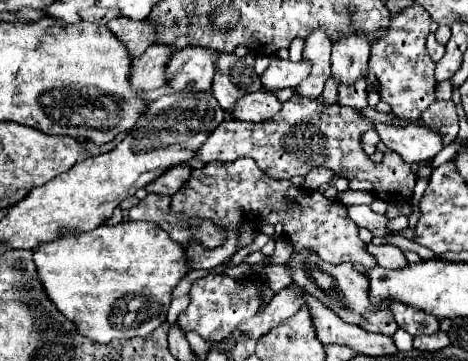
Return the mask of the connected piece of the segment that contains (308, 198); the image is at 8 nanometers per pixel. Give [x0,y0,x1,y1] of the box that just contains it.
[171,158,377,270]

